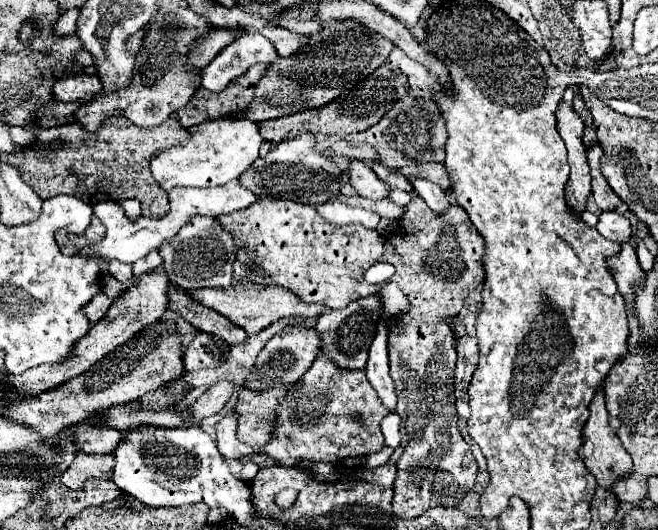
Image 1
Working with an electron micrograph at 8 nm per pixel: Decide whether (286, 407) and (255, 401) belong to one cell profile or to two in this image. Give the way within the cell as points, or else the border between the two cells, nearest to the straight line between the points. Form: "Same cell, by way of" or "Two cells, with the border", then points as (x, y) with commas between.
Two cells, with the border (262, 453), (267, 442), (273, 439), (274, 423), (276, 422), (275, 406), (278, 399), (290, 388), (290, 385)

